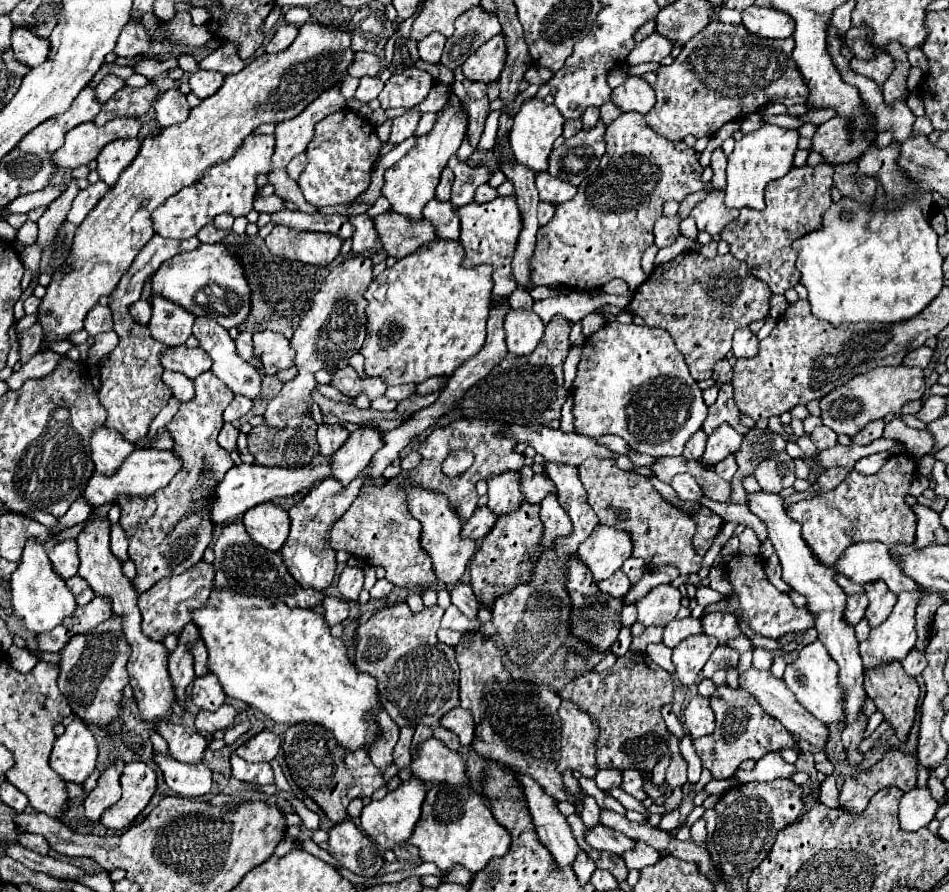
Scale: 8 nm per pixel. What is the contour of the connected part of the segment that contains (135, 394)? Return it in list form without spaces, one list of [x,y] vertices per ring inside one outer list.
[[[153,237],[135,257],[135,265],[125,273],[123,281],[119,281],[119,289],[111,293],[109,297],[109,309],[113,313],[113,331],[119,335],[119,345],[99,361],[101,371],[101,387],[99,387],[99,401],[107,409],[107,421],[105,427],[117,429],[127,441],[135,443],[137,439],[145,437],[149,431],[151,421],[155,415],[165,407],[165,403],[171,399],[171,389],[161,381],[163,367],[161,367],[161,351],[165,349],[163,343],[155,341],[147,327],[133,321],[129,307],[139,301],[145,279],[159,269],[159,265],[173,255],[193,251],[201,241],[197,237],[191,239],[165,239],[165,237]]]

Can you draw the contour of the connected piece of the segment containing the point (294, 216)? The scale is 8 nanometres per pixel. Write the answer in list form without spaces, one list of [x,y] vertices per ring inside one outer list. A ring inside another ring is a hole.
[[[283,209],[277,213],[271,213],[271,219],[279,225],[295,227],[301,231],[325,231],[325,233],[335,233],[343,239],[353,235],[353,225],[345,215],[307,215],[301,211]]]

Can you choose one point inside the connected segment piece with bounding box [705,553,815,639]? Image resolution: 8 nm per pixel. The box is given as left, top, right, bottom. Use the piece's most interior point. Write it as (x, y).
(769, 612)

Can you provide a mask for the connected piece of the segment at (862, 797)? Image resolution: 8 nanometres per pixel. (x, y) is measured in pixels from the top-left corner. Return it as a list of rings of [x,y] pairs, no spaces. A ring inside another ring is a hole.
[[[889,751],[873,765],[873,769],[856,771],[849,776],[840,790],[839,805],[851,813],[863,813],[869,799],[885,789],[897,787],[911,791],[917,783],[917,761],[901,751]]]

